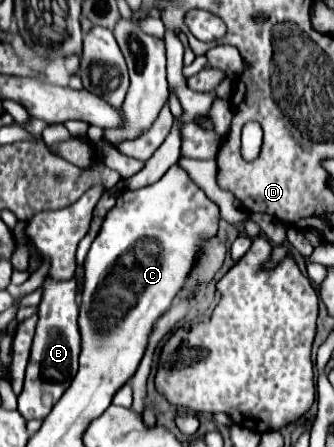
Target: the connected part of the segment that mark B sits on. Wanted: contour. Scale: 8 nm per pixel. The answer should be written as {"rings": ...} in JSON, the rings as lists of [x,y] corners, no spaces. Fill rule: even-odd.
{"rings":[[[45,278],[43,296],[39,302],[39,322],[31,348],[31,358],[27,364],[27,376],[21,394],[17,396],[19,412],[23,418],[45,418],[61,394],[69,388],[73,376],[79,368],[81,352],[81,332],[77,324],[77,304],[75,304],[75,280],[53,280]]]}

